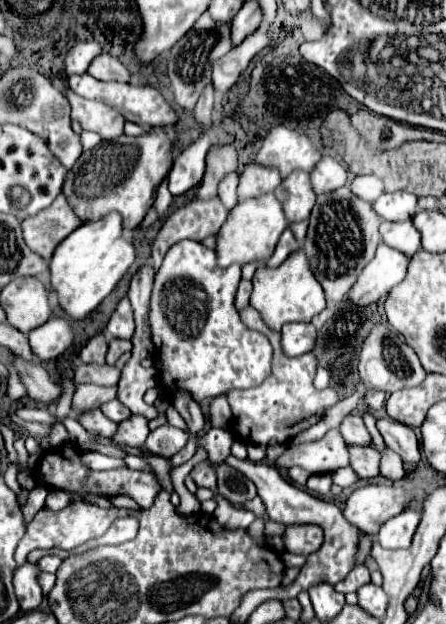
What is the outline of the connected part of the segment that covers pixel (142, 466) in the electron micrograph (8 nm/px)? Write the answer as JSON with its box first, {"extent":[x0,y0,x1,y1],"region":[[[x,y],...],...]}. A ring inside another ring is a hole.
{"extent":[123,454,153,473],"region":[[[127,454],[123,458],[123,460],[125,461],[126,465],[132,469],[138,469],[140,471],[153,473],[150,466],[141,457],[132,454]]]}

